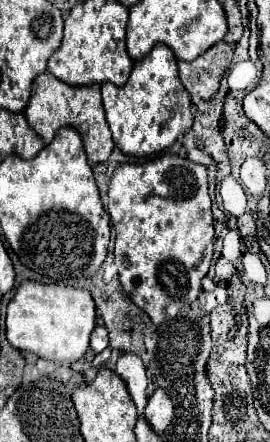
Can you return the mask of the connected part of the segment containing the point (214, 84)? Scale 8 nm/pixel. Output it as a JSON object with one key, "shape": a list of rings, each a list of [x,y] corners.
{"shape":[[[220,41],[214,47],[210,47],[206,53],[202,53],[192,63],[180,61],[180,81],[186,87],[186,91],[200,99],[212,99],[214,93],[220,87],[220,81],[224,73],[228,71],[232,63],[234,51],[228,43]]]}

